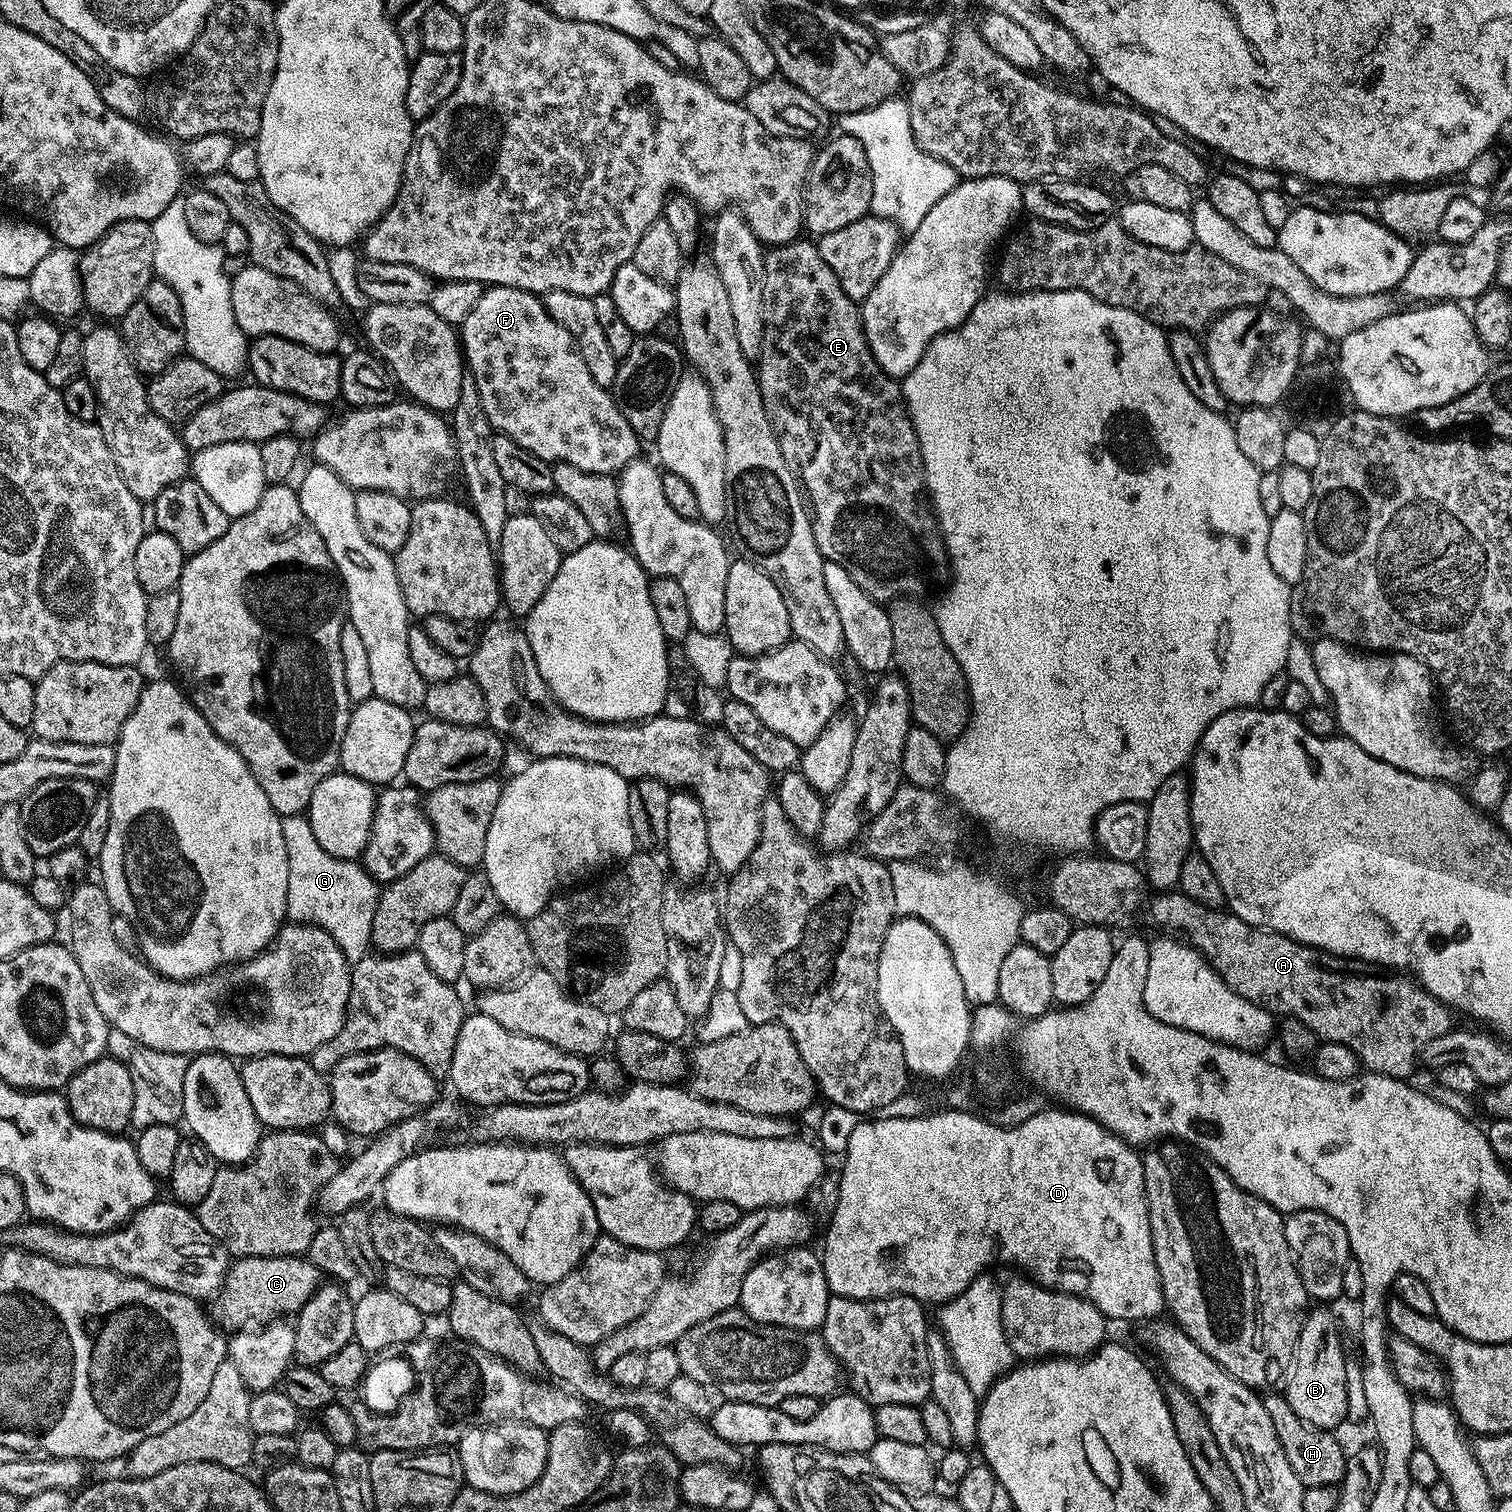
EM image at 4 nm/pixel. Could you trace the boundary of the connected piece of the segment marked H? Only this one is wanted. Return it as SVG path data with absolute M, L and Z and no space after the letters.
M1268 1394L1263 1397L1266 1406L1266 1414L1270 1414L1270 1422L1274 1422L1274 1434L1278 1438L1278 1442L1282 1442L1282 1450L1286 1454L1286 1462L1290 1462L1290 1470L1294 1470L1294 1474L1298 1474L1300 1483L1305 1488L1313 1488L1314 1486L1330 1486L1331 1484L1339 1485L1344 1478L1344 1471L1348 1465L1348 1456L1344 1448L1335 1440L1333 1433L1326 1428L1315 1428L1310 1426L1310 1422L1302 1422L1302 1418L1298 1418L1298 1414L1294 1414L1290 1410L1287 1399L1283 1395L1272 1396L1276 1394Z

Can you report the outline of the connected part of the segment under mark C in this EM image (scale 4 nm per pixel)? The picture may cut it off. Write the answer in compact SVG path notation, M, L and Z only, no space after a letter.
M296 1254L287 1256L241 1256L233 1259L224 1275L220 1291L214 1297L214 1320L221 1329L236 1334L253 1320L256 1326L277 1318L288 1318L316 1293L322 1274L306 1258Z

